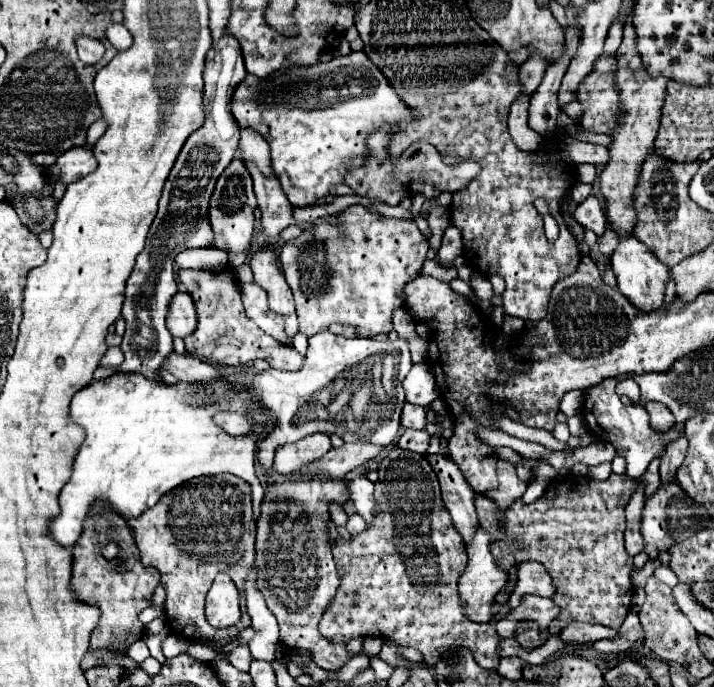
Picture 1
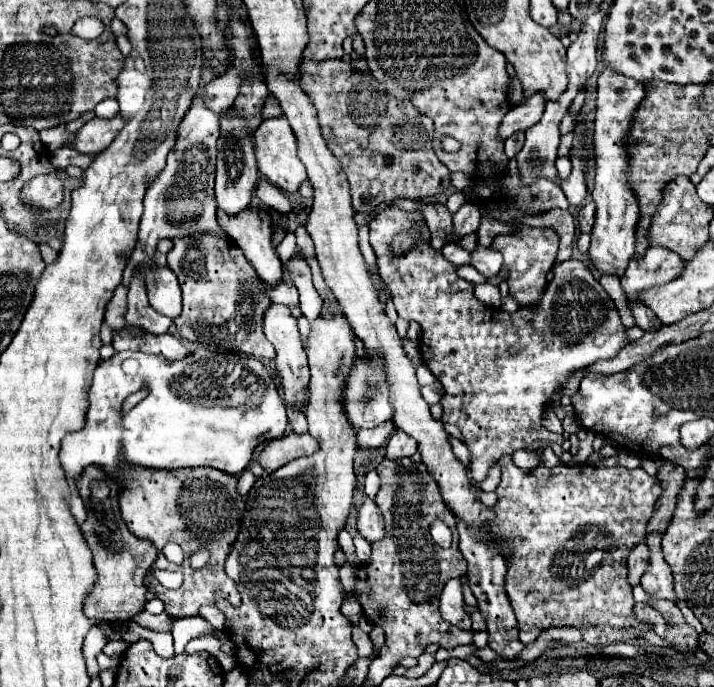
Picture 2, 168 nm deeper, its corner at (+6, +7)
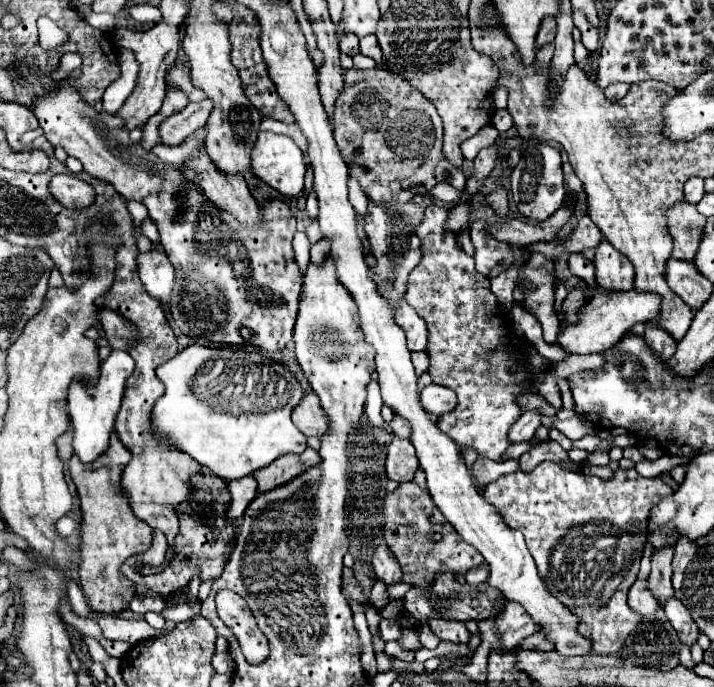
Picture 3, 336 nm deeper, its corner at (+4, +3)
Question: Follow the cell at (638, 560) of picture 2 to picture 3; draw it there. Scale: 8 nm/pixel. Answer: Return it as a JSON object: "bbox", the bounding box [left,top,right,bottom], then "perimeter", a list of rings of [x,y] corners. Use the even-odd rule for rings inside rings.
{"bbox":[628,579,658,615],"perimeter":[[[646,579],[634,581],[634,585],[628,591],[628,605],[640,615],[654,615],[658,611],[658,603],[654,601]]]}

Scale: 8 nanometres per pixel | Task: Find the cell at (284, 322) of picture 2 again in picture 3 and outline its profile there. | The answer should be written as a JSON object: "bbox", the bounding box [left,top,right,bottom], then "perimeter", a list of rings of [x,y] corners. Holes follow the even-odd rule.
{"bbox":[292,389,326,437],"perimeter":[[[304,389],[300,405],[296,405],[292,411],[292,421],[304,435],[320,437],[326,433],[326,415],[320,407],[318,395],[312,389]]]}

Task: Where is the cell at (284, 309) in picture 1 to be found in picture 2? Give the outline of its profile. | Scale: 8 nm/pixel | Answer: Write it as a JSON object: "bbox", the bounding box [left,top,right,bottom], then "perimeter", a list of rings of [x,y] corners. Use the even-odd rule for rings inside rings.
{"bbox":[216,203,282,283],"perimeter":[[[250,203],[234,215],[230,215],[218,207],[216,219],[218,219],[218,225],[228,233],[228,237],[244,251],[244,255],[254,265],[254,269],[258,271],[262,281],[266,281],[266,283],[280,283],[282,281],[282,263],[272,247],[272,219],[260,203]]]}

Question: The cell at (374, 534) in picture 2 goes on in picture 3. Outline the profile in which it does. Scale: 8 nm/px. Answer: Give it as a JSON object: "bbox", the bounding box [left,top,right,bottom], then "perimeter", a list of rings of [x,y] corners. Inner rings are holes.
{"bbox":[372,543,402,585],"perimeter":[[[380,543],[376,549],[374,549],[374,557],[372,557],[372,567],[374,567],[374,573],[376,577],[390,585],[390,583],[398,583],[400,577],[402,577],[402,571],[400,571],[400,565],[398,561],[394,559],[390,547],[386,543]]]}

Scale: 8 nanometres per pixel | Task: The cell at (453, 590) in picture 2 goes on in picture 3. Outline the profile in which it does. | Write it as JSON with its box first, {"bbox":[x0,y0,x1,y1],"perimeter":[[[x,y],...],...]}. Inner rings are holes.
{"bbox":[430,619,470,643],"perimeter":[[[430,619],[430,629],[440,639],[454,641],[454,643],[468,643],[470,633],[462,621],[446,621],[446,619]]]}

